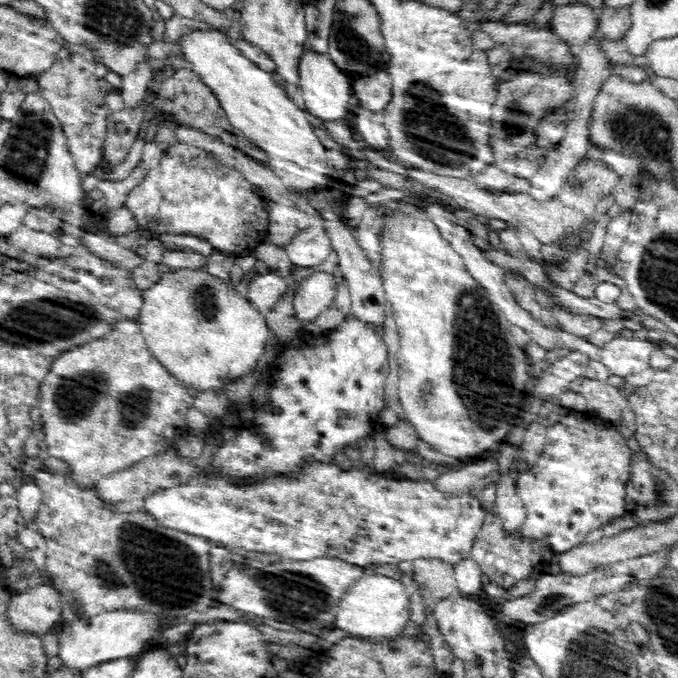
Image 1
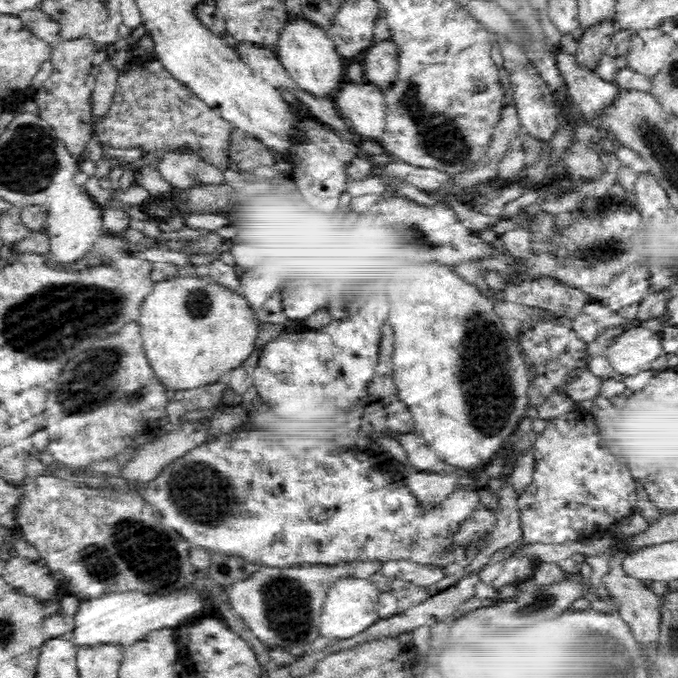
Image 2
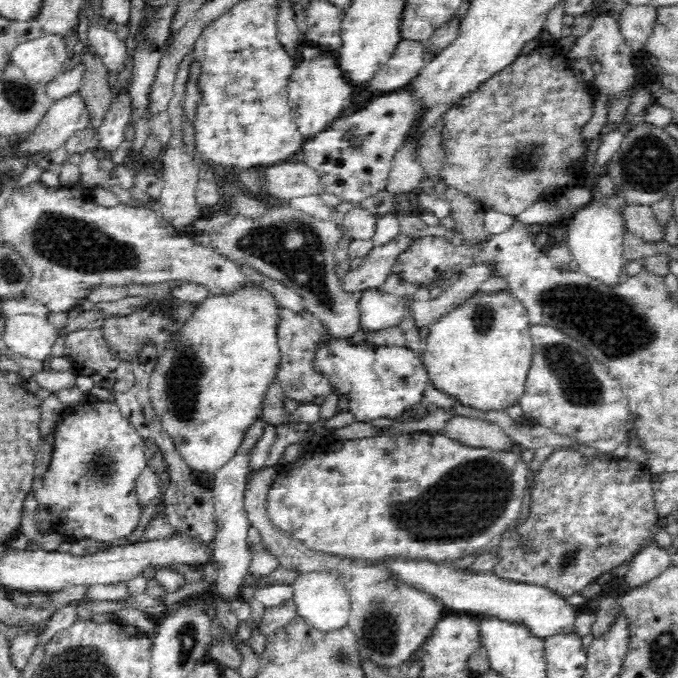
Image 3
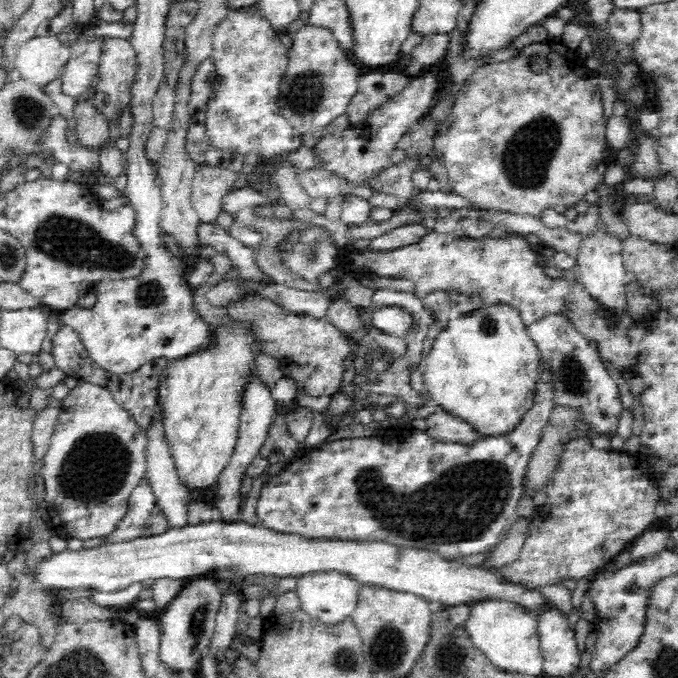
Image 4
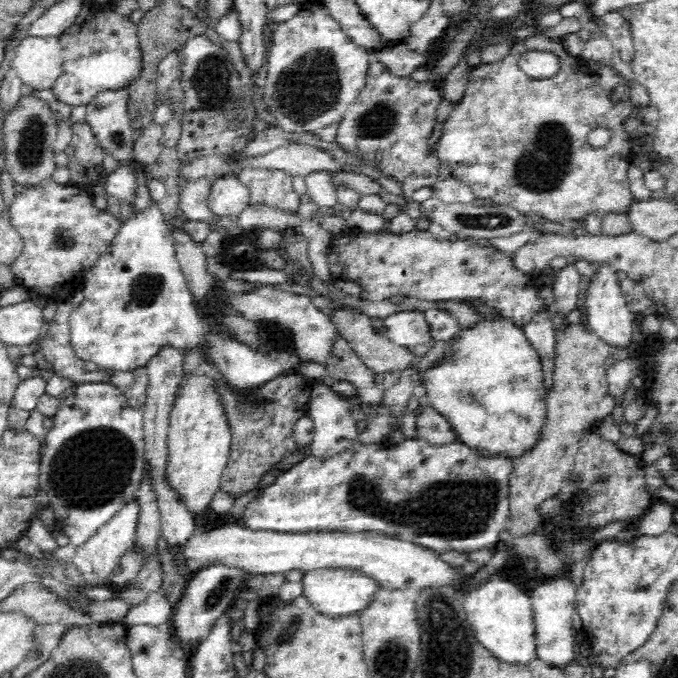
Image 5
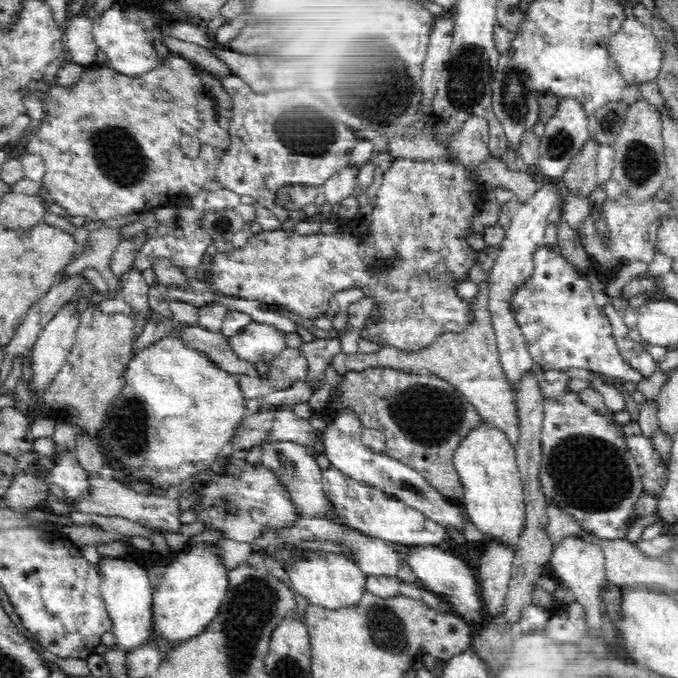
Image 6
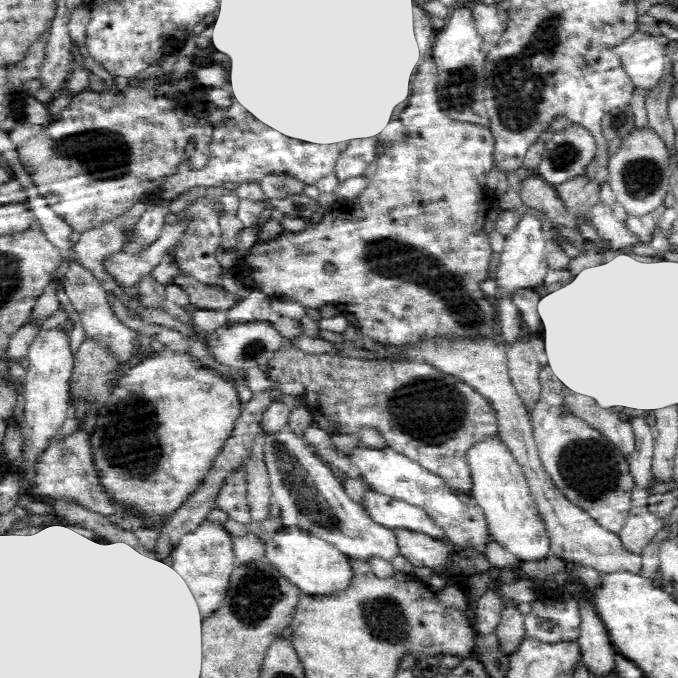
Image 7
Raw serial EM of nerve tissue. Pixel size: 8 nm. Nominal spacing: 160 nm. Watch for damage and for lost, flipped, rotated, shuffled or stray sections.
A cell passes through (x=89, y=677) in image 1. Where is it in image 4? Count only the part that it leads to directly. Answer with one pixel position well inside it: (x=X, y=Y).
(x=561, y=658)

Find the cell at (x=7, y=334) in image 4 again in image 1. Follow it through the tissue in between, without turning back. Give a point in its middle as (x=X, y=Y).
(x=622, y=356)

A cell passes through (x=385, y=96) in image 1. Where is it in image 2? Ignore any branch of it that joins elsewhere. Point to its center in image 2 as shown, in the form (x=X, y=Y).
(x=379, y=62)

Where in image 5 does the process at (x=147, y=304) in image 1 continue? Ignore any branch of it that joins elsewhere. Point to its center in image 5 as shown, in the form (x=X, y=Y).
(x=489, y=384)

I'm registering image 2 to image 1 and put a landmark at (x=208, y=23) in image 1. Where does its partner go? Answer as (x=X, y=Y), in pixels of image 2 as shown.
(x=190, y=20)

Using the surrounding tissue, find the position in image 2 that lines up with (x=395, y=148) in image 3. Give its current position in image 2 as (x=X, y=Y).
(x=277, y=147)

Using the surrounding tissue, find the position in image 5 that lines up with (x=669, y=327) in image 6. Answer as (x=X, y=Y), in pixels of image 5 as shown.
(x=7, y=321)

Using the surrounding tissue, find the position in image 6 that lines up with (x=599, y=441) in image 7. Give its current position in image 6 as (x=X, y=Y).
(x=602, y=447)

